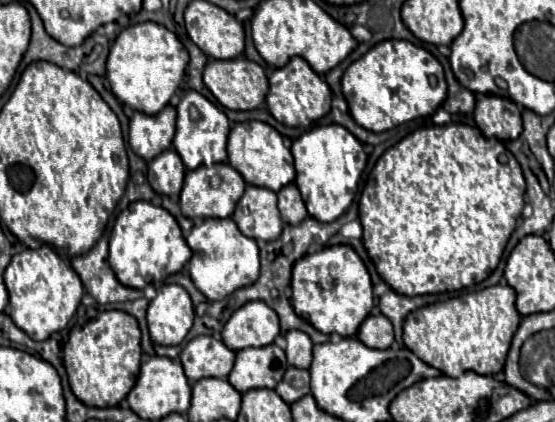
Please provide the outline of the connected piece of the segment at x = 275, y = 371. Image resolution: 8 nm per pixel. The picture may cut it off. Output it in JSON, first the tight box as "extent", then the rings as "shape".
{"extent":[228,344,286,394],"shape":[[[276,344],[244,348],[238,352],[238,360],[228,376],[228,382],[242,394],[252,388],[276,388],[286,368],[286,354]]]}

